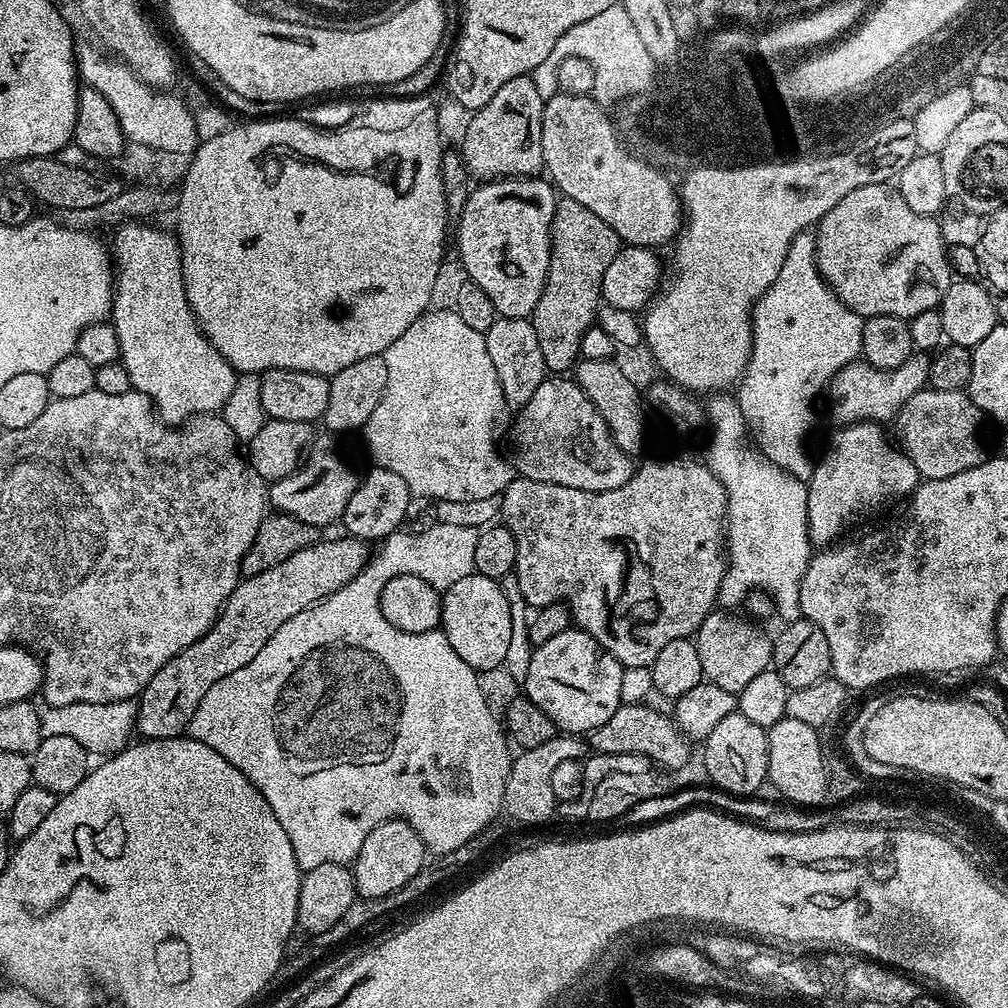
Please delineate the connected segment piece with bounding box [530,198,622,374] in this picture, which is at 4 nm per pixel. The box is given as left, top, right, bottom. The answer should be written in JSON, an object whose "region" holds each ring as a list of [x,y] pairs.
{"region":[[[564,198],[557,203],[552,219],[550,270],[546,274],[542,298],[538,298],[538,306],[534,306],[530,317],[549,373],[571,373],[581,359],[582,334],[596,324],[596,312],[602,303],[602,278],[606,278],[606,270],[621,247],[619,234],[606,226],[598,214],[586,210],[582,202]]]}

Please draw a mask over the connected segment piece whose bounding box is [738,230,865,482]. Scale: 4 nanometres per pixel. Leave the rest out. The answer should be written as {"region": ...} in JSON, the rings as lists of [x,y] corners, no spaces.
{"region":[[[805,230],[800,232],[794,238],[794,242],[790,242],[790,250],[786,250],[786,258],[789,263],[784,265],[782,271],[778,274],[778,278],[774,278],[771,286],[764,291],[764,295],[757,300],[756,305],[752,308],[752,353],[748,359],[748,371],[740,377],[738,381],[738,399],[740,401],[740,409],[748,423],[748,431],[751,439],[754,441],[755,447],[759,448],[760,453],[766,458],[770,458],[770,462],[774,462],[774,466],[778,466],[782,470],[786,470],[786,474],[790,474],[794,478],[807,481],[812,476],[814,467],[814,456],[808,453],[808,435],[812,432],[812,427],[816,424],[816,412],[812,409],[812,403],[816,399],[821,399],[822,393],[827,389],[831,380],[836,377],[838,370],[842,370],[844,366],[852,363],[853,360],[860,356],[860,347],[862,346],[862,330],[864,329],[865,317],[859,316],[854,310],[850,310],[839,300],[832,292],[832,288],[828,283],[820,277],[820,272],[816,269],[816,237],[811,231]]]}

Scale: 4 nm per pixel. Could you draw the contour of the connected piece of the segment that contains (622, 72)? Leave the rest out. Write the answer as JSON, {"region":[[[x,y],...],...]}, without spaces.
{"region":[[[618,2],[610,6],[610,10],[602,10],[602,14],[594,14],[594,18],[586,18],[586,22],[570,26],[570,30],[566,30],[566,34],[562,34],[558,42],[554,42],[554,50],[550,50],[546,62],[542,62],[536,68],[540,71],[538,94],[551,92],[552,95],[556,95],[559,64],[566,61],[566,58],[586,58],[593,63],[597,72],[594,99],[601,106],[619,105],[619,96],[636,92],[648,84],[649,77],[652,76],[652,64],[649,64],[648,56],[647,48],[638,34],[637,27],[634,26],[633,19]]]}

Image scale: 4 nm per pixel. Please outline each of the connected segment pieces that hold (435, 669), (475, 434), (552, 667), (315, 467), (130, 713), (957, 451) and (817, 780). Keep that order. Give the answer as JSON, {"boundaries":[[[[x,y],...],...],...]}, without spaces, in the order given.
{"boundaries":[[[[436,524],[433,528],[422,529],[421,532],[392,532],[383,540],[382,546],[377,547],[380,549],[371,553],[367,566],[360,571],[358,578],[346,582],[342,590],[302,610],[302,614],[294,614],[294,618],[282,622],[282,626],[274,630],[270,642],[266,642],[266,646],[262,646],[262,650],[258,650],[258,654],[254,654],[254,658],[250,658],[246,666],[242,666],[242,670],[234,670],[234,674],[226,674],[222,682],[214,682],[214,686],[206,690],[206,698],[198,702],[198,710],[194,710],[194,718],[188,723],[187,735],[198,742],[206,742],[210,750],[218,750],[218,754],[222,754],[222,758],[226,758],[230,766],[238,766],[238,770],[242,770],[242,774],[246,774],[250,782],[254,782],[262,798],[270,802],[270,808],[274,810],[278,822],[282,822],[282,830],[286,830],[290,846],[294,846],[296,861],[300,863],[301,869],[322,866],[322,862],[347,865],[355,861],[358,850],[362,850],[362,842],[366,842],[366,834],[370,834],[374,826],[397,818],[407,820],[433,857],[442,857],[465,845],[489,827],[496,815],[501,815],[506,778],[510,774],[514,756],[513,753],[508,753],[510,740],[497,713],[492,712],[490,706],[486,706],[486,698],[482,698],[482,686],[478,686],[476,669],[462,662],[458,654],[454,654],[454,646],[450,646],[443,630],[406,634],[386,622],[380,605],[380,595],[386,582],[390,582],[390,578],[398,574],[414,574],[433,582],[451,582],[473,575],[476,572],[474,545],[477,542],[477,529],[468,524]]],[[[451,307],[436,308],[423,312],[414,322],[410,322],[409,328],[385,350],[383,358],[386,362],[386,394],[382,394],[382,402],[374,406],[374,414],[370,414],[368,421],[364,423],[362,435],[368,452],[372,455],[371,463],[377,468],[394,470],[402,482],[412,491],[413,497],[425,496],[428,500],[445,500],[448,504],[476,504],[479,500],[495,501],[510,486],[514,479],[514,468],[507,459],[500,457],[496,449],[496,439],[505,435],[510,424],[510,409],[506,398],[502,394],[502,386],[498,382],[498,374],[494,370],[494,362],[490,362],[490,350],[486,350],[484,333],[474,330]]],[[[569,630],[562,634],[554,634],[550,642],[542,642],[533,647],[530,670],[526,674],[522,692],[530,702],[534,702],[534,706],[538,706],[538,710],[542,710],[556,723],[561,733],[587,734],[598,726],[602,726],[602,722],[608,721],[610,714],[614,714],[614,710],[620,708],[624,669],[624,665],[605,652],[600,643],[590,634],[579,630]]],[[[316,448],[305,455],[301,465],[295,472],[286,478],[271,481],[266,492],[266,500],[269,505],[273,504],[276,512],[285,512],[287,516],[298,518],[307,524],[313,524],[317,530],[323,529],[323,524],[332,524],[341,519],[346,510],[346,502],[350,502],[350,494],[354,494],[358,483],[357,473],[352,473],[352,468],[332,448]]],[[[135,699],[118,702],[78,702],[70,706],[39,705],[41,737],[54,734],[66,734],[66,738],[75,738],[84,749],[96,758],[115,757],[133,739],[136,726]]],[[[924,387],[920,392],[902,406],[902,410],[894,418],[896,424],[896,440],[901,452],[918,470],[924,480],[937,480],[938,478],[951,478],[953,474],[962,474],[962,470],[970,470],[986,459],[984,452],[984,424],[986,417],[979,406],[969,398],[967,391],[955,392],[954,390],[934,390]]],[[[784,716],[774,726],[767,729],[768,734],[768,779],[769,785],[773,784],[779,795],[789,804],[797,806],[820,806],[828,800],[828,765],[826,751],[820,745],[821,733],[814,726],[806,726],[806,722],[798,722],[798,718]]]]}

